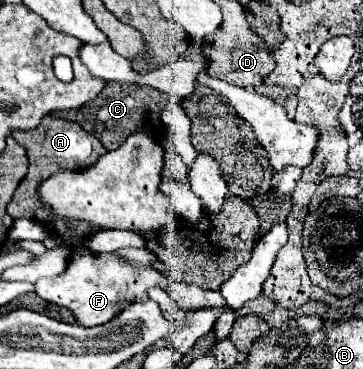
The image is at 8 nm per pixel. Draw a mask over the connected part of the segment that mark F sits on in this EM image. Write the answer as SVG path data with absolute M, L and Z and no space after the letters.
M77 245L75 249L81 249L81 257L75 257L69 263L69 267L65 269L65 273L61 273L57 277L49 277L49 279L39 279L35 283L35 291L37 291L37 295L41 299L47 299L47 301L51 301L55 305L63 305L69 311L73 311L73 317L75 317L77 325L95 327L95 325L109 323L113 317L117 317L123 311L121 303L127 303L127 305L139 303L139 301L147 299L147 291L151 287L159 287L159 289L167 291L171 295L171 299L183 311L211 309L211 307L225 309L217 317L217 321L213 325L213 333L215 333L217 341L221 341L221 339L225 339L229 335L231 325L235 321L235 313L227 307L225 299L221 299L219 291L203 289L203 287L191 285L191 283L171 281L161 271L157 271L153 267L135 267L125 257L121 257L117 253L91 253L85 245Z

